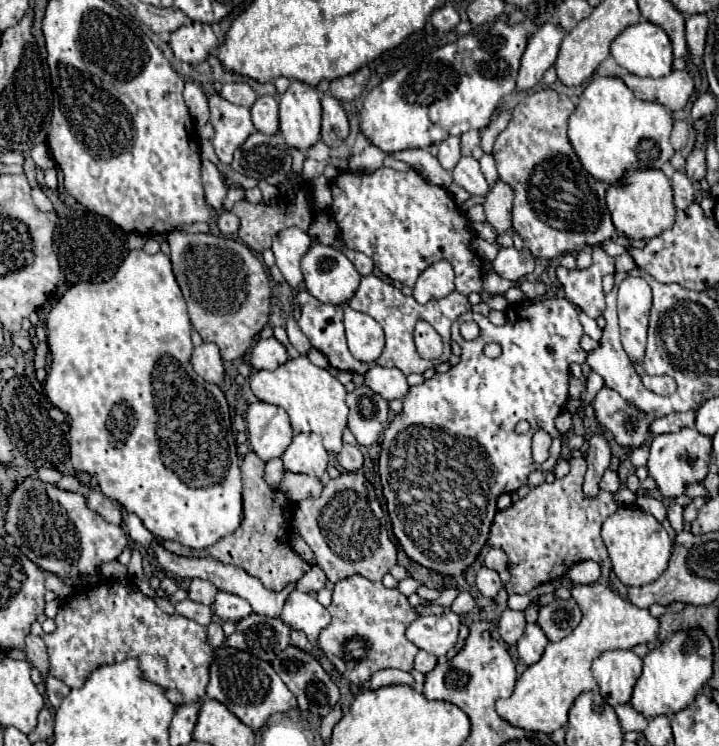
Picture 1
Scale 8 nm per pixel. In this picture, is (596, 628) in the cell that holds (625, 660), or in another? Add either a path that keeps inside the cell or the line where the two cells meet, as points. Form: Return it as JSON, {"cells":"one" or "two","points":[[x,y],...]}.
{"cells":"two","points":[[598,689],[597,681],[594,679],[591,670],[594,659],[597,659],[606,651],[631,650]]}

